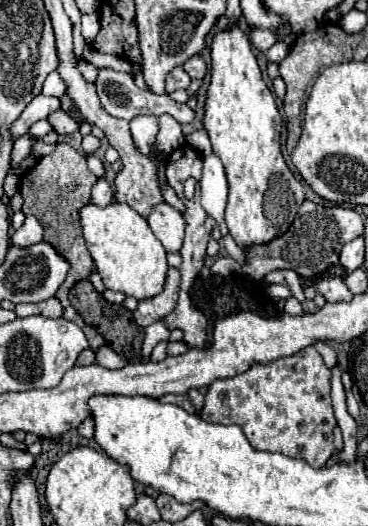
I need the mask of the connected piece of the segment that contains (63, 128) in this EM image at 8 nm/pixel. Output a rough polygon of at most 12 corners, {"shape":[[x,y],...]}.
{"shape":[[64,109],[50,113],[48,123],[58,135],[78,129],[78,123]]}

